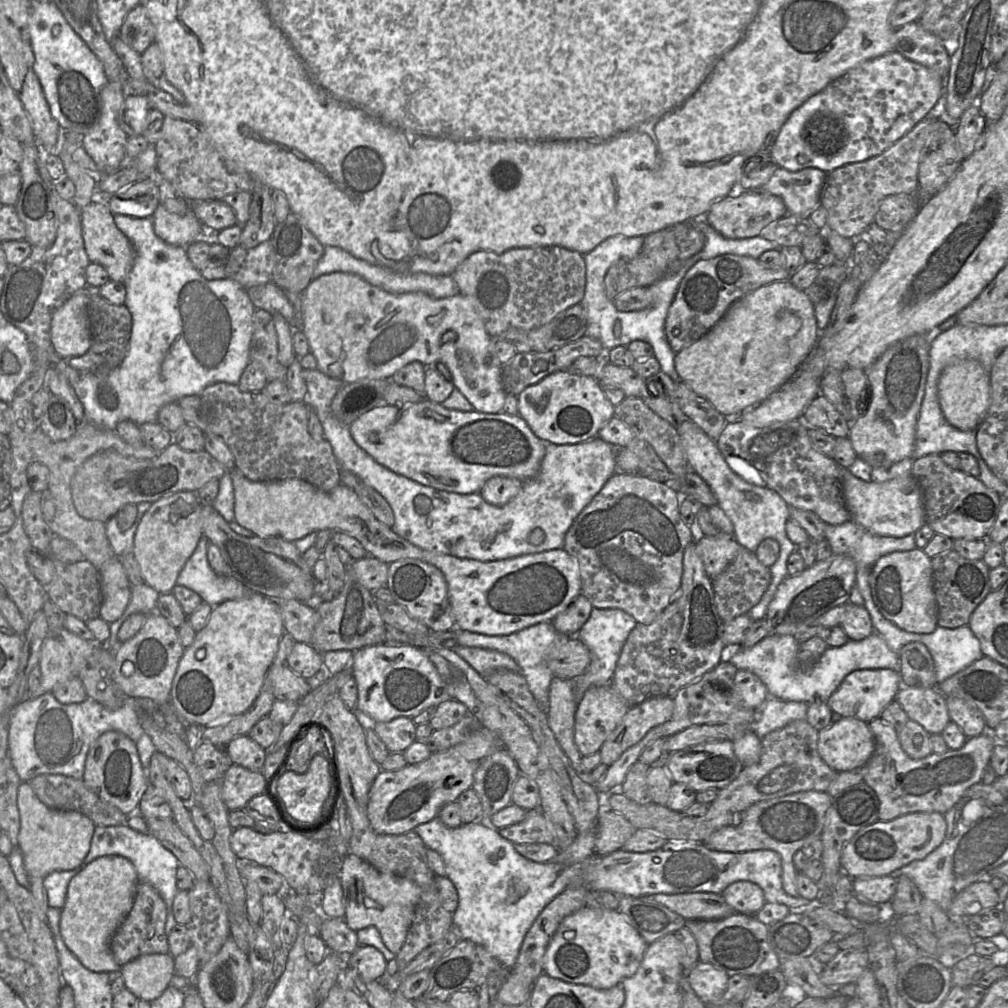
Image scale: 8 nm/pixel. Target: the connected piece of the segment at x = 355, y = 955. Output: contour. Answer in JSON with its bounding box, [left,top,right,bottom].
[346,945,387,981]

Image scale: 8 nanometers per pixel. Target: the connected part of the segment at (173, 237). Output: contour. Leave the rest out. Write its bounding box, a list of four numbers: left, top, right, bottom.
[152,204,211,247]

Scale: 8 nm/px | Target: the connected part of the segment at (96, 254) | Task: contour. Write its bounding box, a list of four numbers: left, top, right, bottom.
[80,195,135,282]

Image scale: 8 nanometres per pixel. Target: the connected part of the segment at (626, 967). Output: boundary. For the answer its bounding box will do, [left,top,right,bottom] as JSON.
[544,906,647,989]

